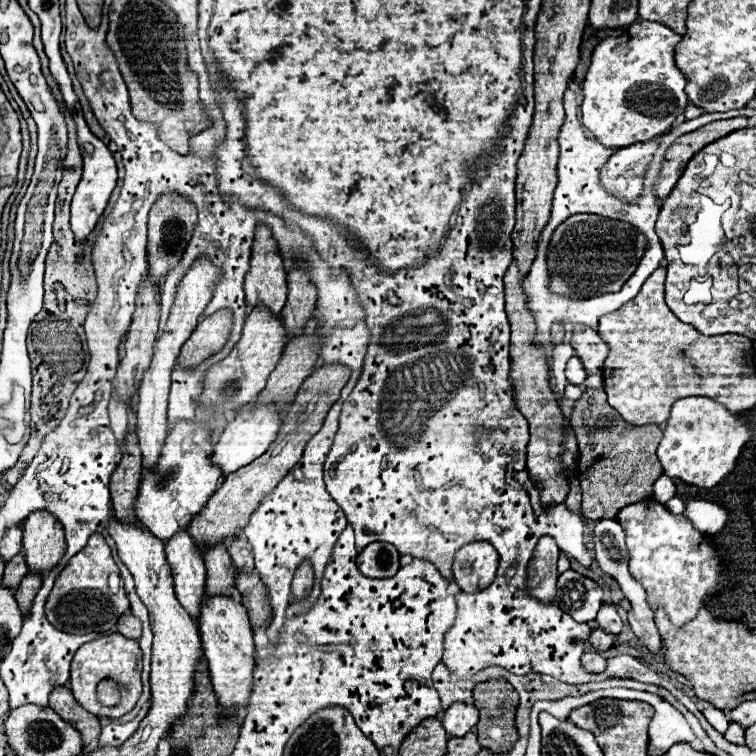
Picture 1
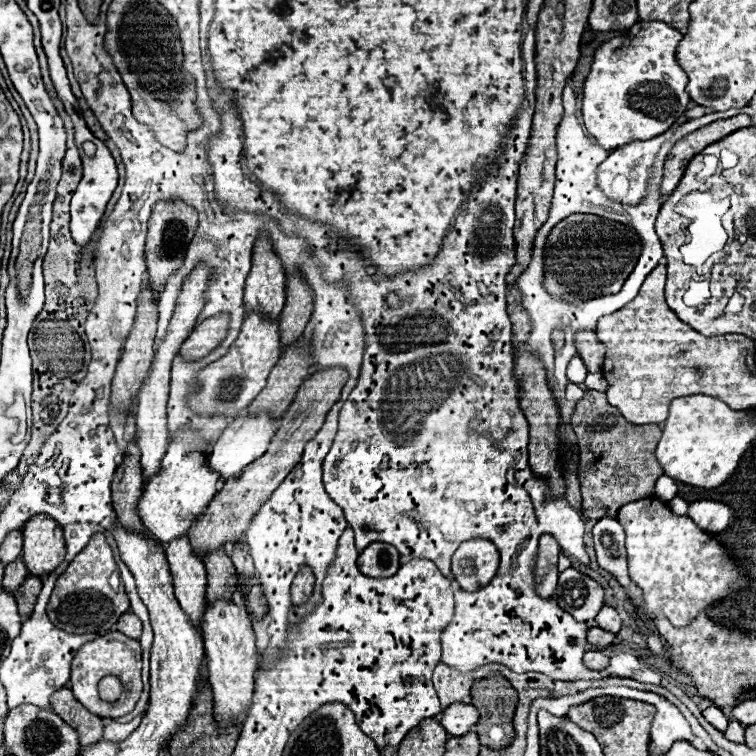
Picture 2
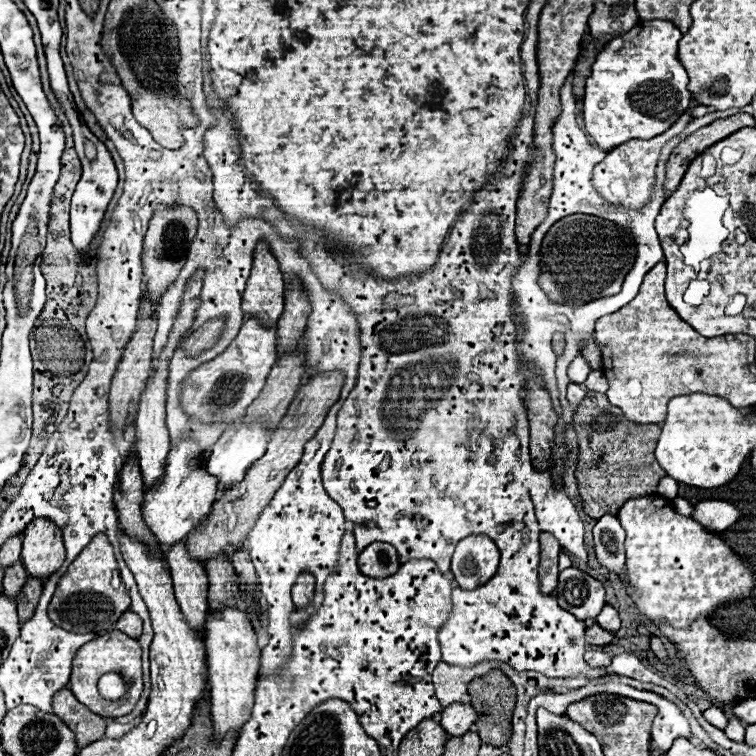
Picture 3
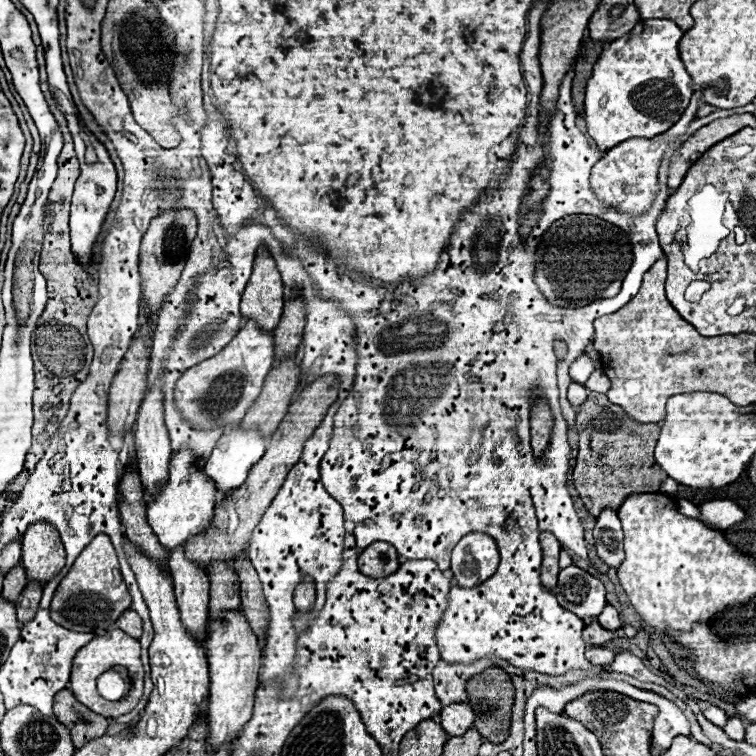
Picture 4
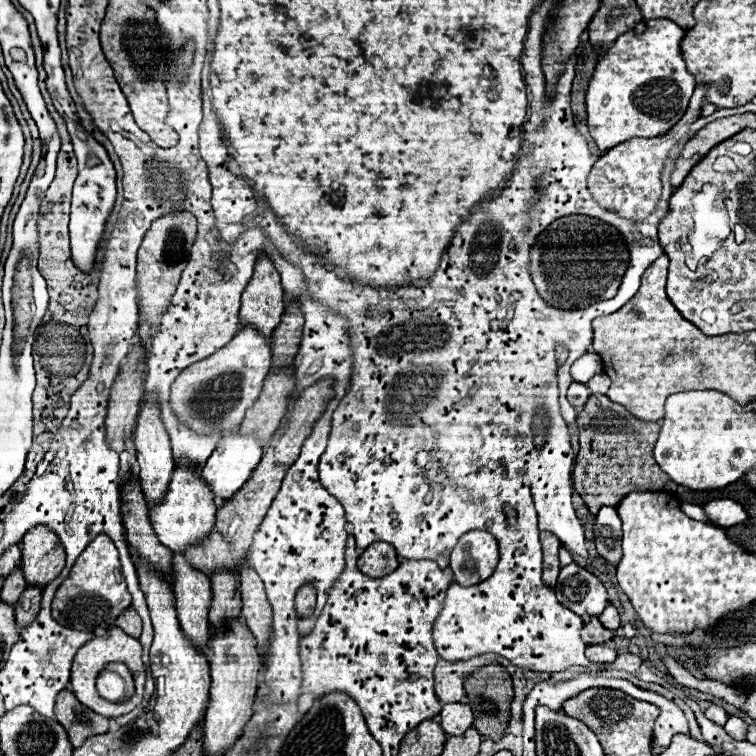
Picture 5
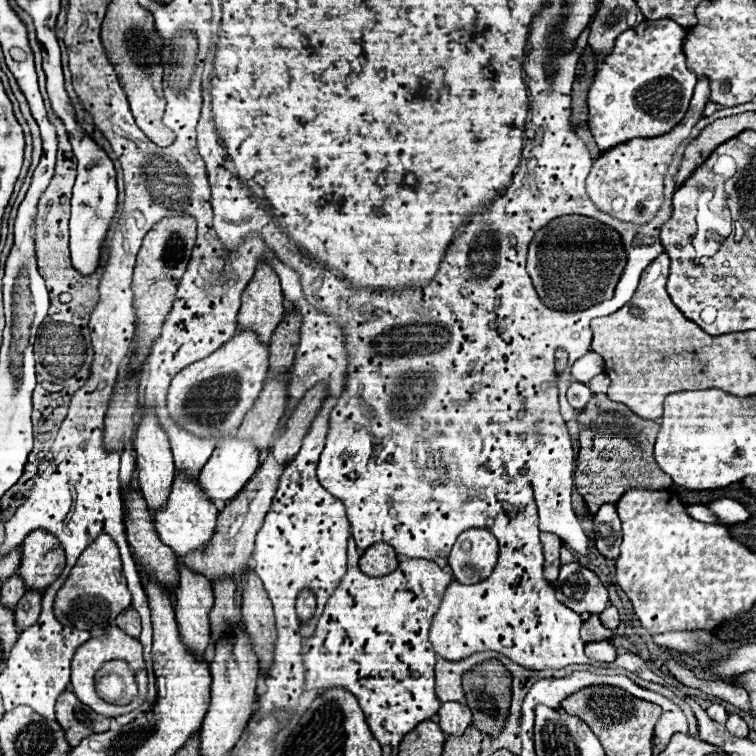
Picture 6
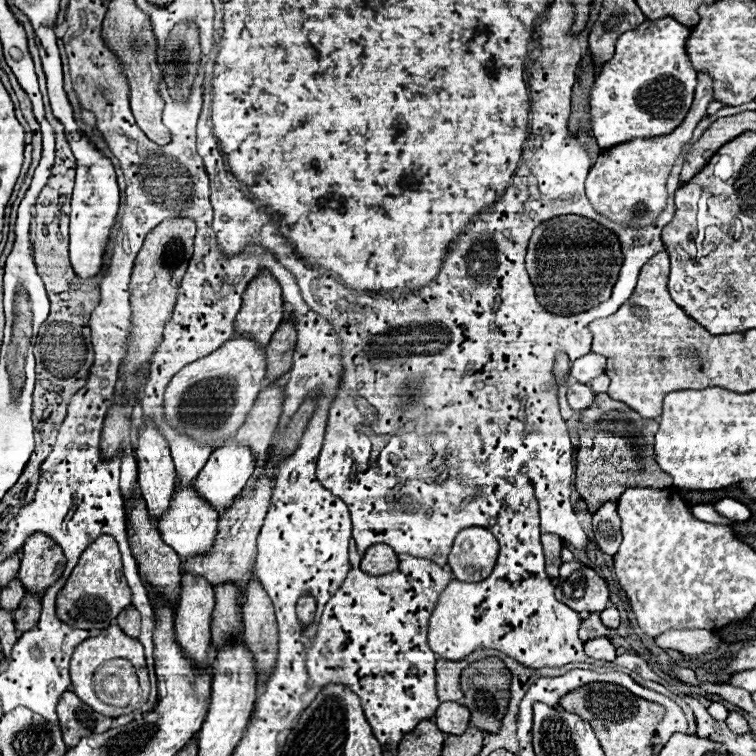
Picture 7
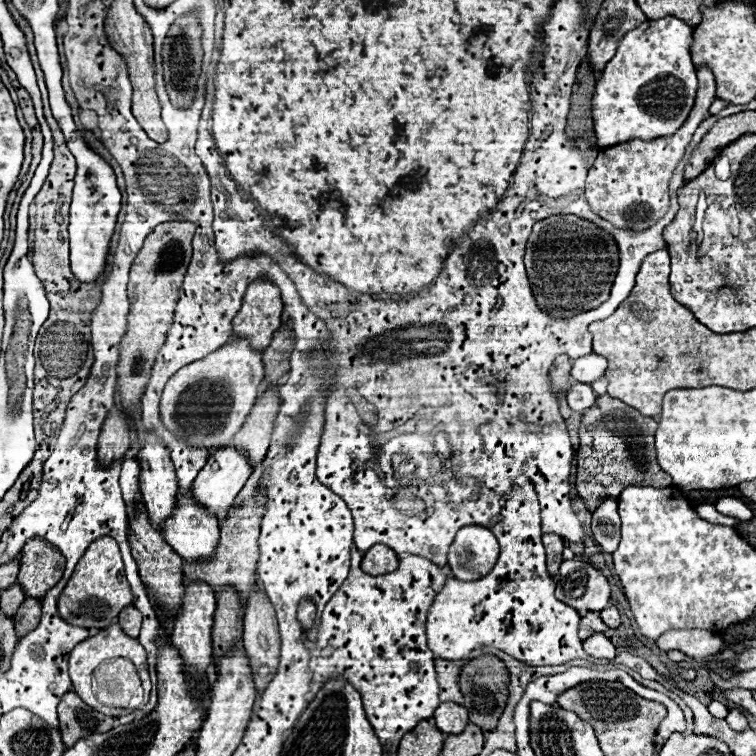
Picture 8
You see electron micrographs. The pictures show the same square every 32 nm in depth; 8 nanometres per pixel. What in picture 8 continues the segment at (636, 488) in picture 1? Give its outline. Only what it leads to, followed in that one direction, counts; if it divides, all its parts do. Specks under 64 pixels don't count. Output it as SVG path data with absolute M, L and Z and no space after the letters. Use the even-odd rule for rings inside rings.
M598 396L596 404L584 412L580 424L580 448L576 454L576 492L592 512L604 498L618 498L626 486L654 486L668 488L672 478L660 468L654 450L654 432L658 424L654 418L644 418L632 406L612 398Z

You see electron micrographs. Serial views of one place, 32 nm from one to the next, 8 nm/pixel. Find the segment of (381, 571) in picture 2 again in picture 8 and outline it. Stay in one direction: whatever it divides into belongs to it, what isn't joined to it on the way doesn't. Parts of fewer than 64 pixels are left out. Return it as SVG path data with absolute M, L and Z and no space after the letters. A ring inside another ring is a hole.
M372 546L372 550L364 554L362 570L372 576L390 574L396 568L398 568L398 556L388 546Z

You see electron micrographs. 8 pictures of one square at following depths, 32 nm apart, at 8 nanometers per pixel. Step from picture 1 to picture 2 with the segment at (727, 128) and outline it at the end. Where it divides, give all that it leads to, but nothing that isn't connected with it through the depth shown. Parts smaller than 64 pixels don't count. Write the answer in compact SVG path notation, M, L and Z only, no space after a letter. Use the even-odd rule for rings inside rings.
M738 114L738 116L732 116L732 118L726 118L726 120L716 120L688 136L684 136L672 150L670 150L670 164L666 162L664 164L664 180L662 180L662 186L660 186L660 192L666 196L670 194L680 178L684 176L684 170L688 166L688 162L700 154L700 150L704 150L706 146L726 138L728 134L740 130L740 128L748 128L752 126L752 118L748 114Z

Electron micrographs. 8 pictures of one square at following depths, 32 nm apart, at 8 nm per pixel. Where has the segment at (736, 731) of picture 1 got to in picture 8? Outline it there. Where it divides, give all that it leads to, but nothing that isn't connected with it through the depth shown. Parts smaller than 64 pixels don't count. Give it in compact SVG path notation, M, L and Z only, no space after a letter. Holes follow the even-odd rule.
M730 710L728 716L726 716L726 722L732 726L732 730L744 730L744 726L748 726L748 720L746 716L740 712L740 710Z

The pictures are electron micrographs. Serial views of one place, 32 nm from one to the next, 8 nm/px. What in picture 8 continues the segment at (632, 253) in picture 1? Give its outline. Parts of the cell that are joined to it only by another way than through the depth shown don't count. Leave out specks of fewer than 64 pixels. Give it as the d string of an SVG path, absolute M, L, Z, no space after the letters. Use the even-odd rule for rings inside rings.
M558 214L534 224L526 244L524 264L538 308L552 318L572 318L608 300L612 278L616 276L618 250L612 238L592 222Z

